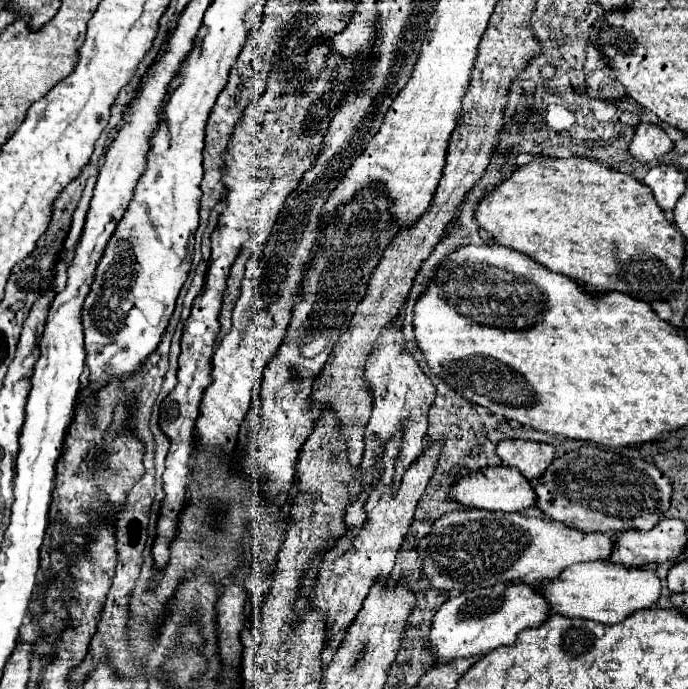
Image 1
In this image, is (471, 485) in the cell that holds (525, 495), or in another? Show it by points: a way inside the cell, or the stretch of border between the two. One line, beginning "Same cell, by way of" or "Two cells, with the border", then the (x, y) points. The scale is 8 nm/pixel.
Same cell, by way of (476, 490)

